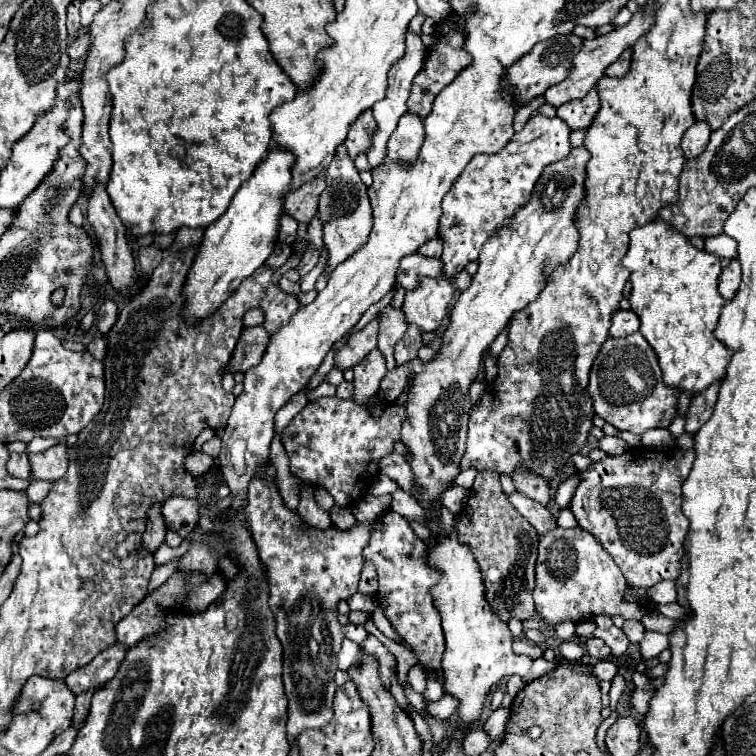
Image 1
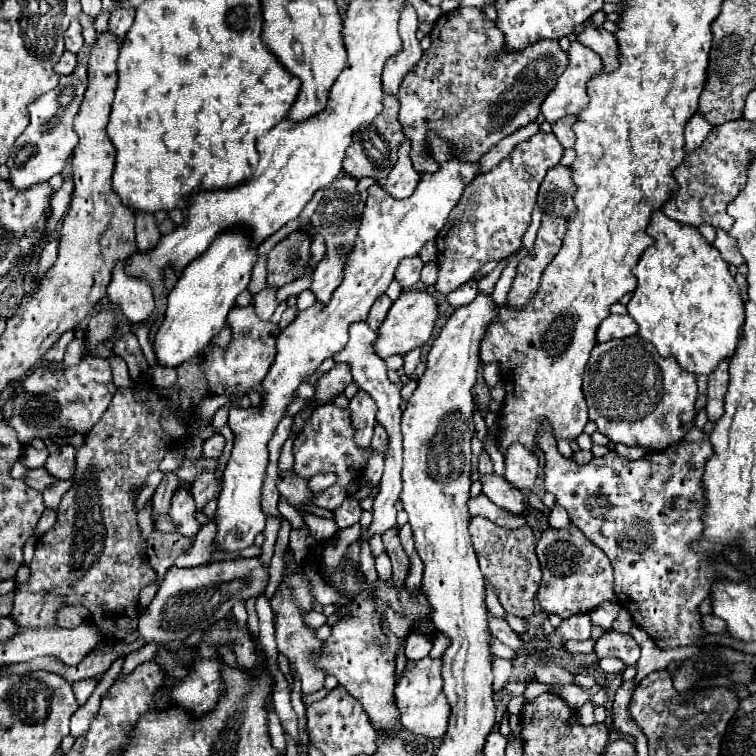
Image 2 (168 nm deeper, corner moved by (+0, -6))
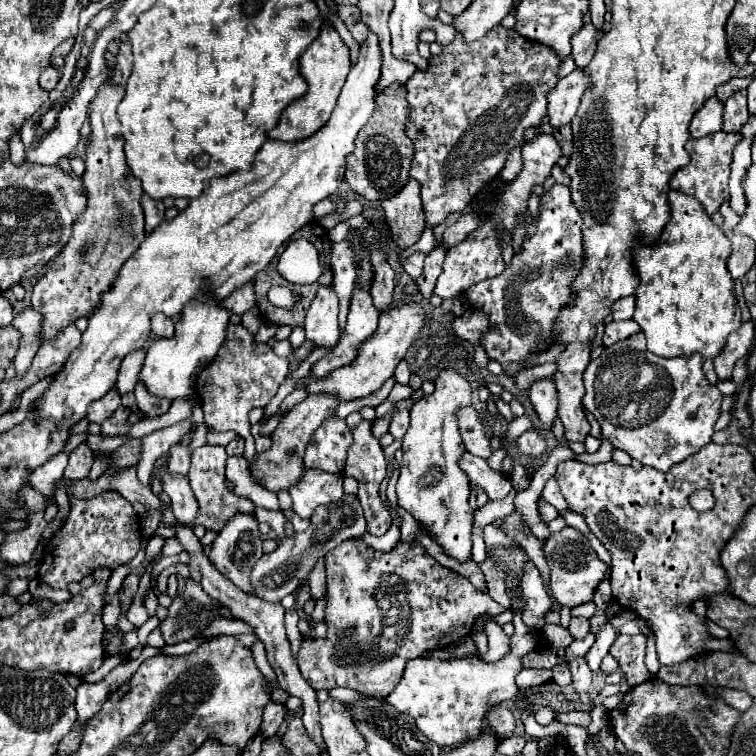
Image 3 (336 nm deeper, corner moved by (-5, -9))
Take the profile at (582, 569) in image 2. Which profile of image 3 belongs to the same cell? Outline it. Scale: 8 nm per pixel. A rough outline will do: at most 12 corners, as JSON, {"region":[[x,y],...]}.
{"region":[[565,526],[543,550],[551,594],[569,608],[591,602],[607,566]]}

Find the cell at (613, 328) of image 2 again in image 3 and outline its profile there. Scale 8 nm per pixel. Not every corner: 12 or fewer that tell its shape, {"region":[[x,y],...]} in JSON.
{"region":[[635,320],[607,322],[603,346],[637,334]]}

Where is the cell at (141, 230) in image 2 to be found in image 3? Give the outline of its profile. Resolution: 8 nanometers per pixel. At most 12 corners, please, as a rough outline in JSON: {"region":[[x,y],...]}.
{"region":[[143,194],[145,232],[149,234],[165,218],[161,200]]}

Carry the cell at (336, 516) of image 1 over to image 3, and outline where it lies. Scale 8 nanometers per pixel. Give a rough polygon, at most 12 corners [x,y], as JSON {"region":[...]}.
{"region":[[229,324],[199,374],[205,424],[233,430],[256,450],[247,414],[265,408],[287,358]]}

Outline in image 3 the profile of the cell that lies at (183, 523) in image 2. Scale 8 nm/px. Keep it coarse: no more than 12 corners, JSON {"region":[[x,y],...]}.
{"region":[[159,466],[165,494],[173,500],[175,518],[191,524],[197,500],[187,476],[171,476]]}

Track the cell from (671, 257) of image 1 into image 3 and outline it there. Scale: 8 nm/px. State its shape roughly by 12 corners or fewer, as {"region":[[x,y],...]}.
{"region":[[669,190],[631,248],[653,354],[713,360],[741,326],[731,242]]}

